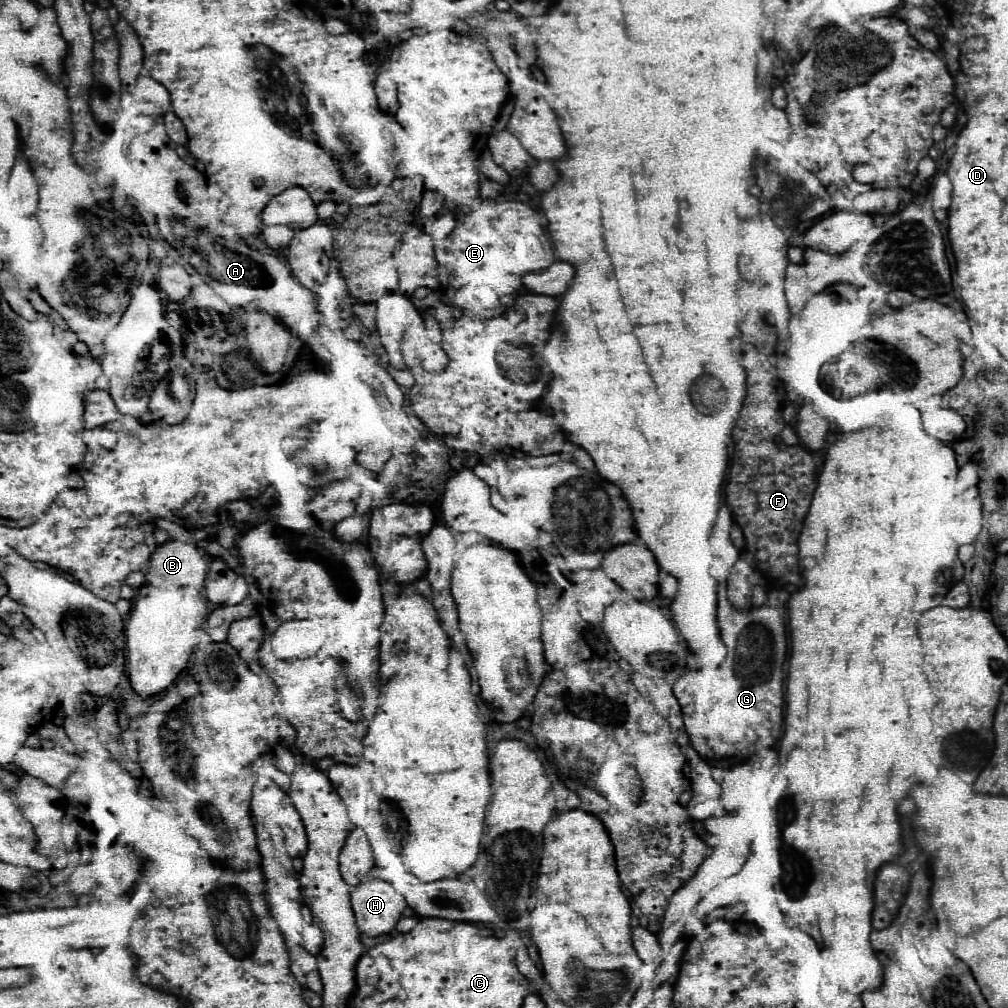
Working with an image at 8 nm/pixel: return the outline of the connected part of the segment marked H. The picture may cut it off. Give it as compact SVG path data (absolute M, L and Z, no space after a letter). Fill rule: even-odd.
M365 877L353 889L353 909L357 925L367 935L383 935L395 927L405 909L405 899L383 879Z

